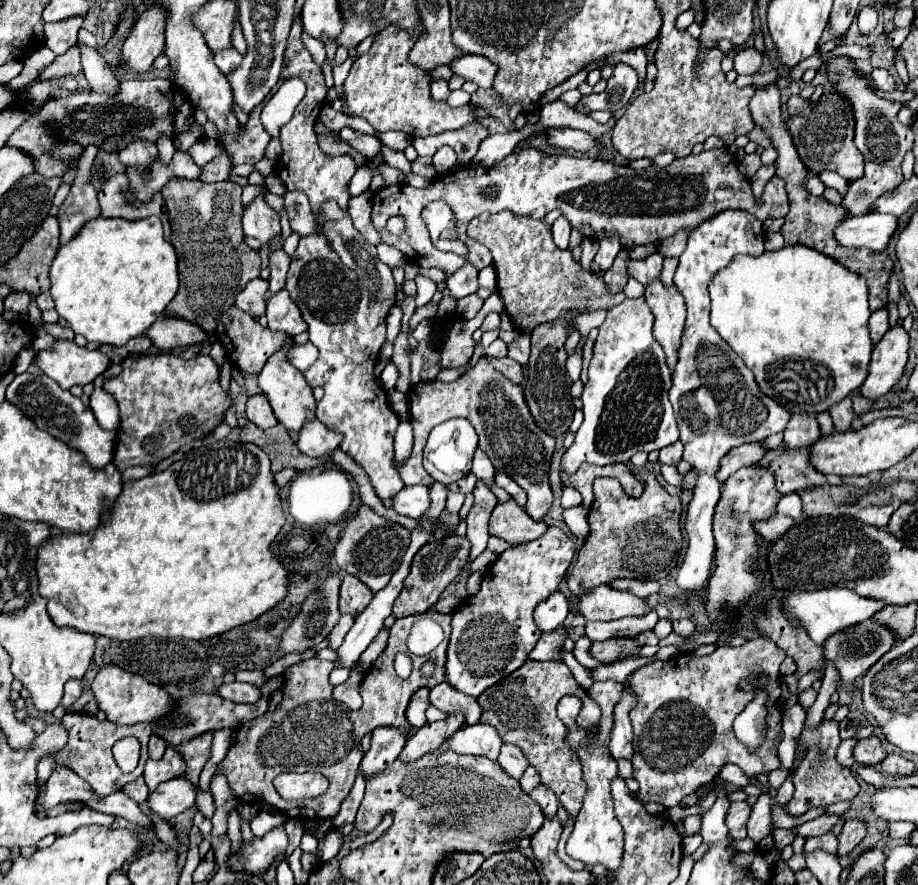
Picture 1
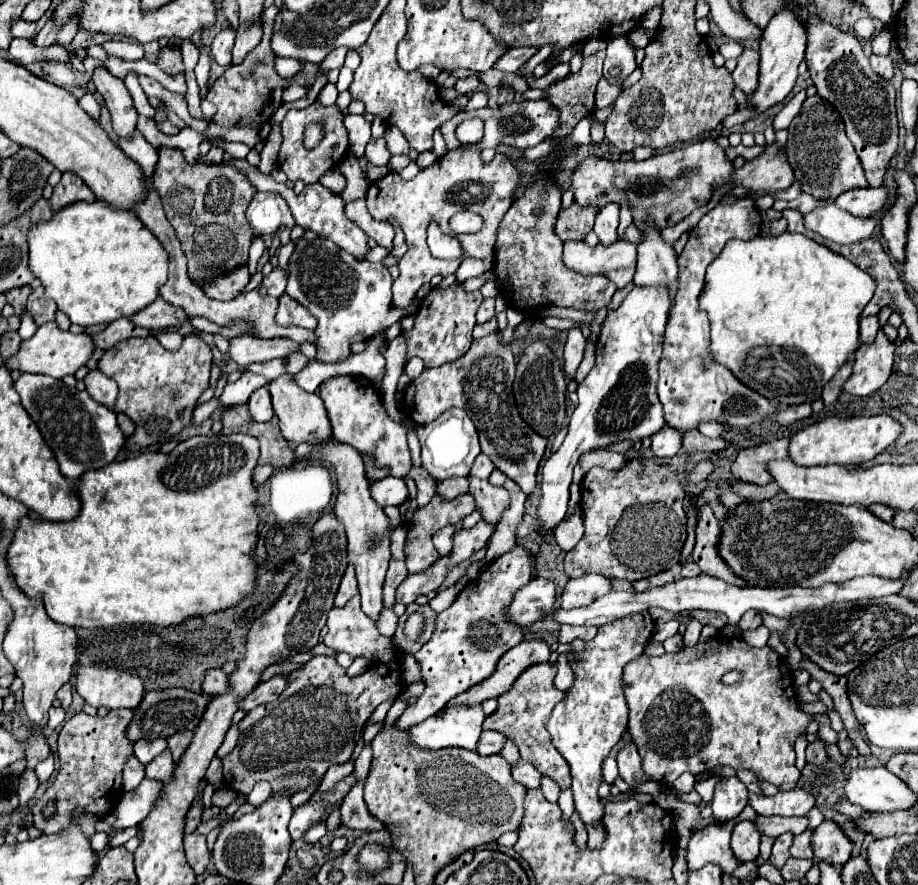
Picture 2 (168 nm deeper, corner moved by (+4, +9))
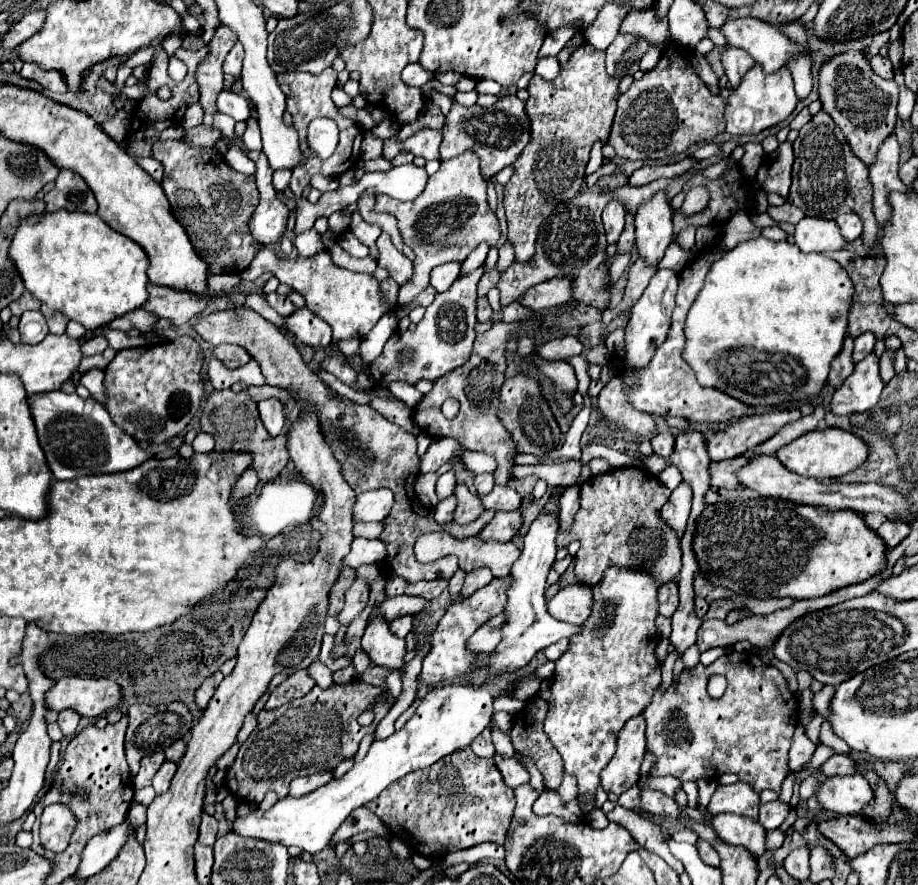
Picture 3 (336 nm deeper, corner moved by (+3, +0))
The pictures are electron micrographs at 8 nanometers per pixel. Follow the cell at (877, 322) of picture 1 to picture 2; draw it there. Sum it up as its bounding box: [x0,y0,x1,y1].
[860,317,880,343]

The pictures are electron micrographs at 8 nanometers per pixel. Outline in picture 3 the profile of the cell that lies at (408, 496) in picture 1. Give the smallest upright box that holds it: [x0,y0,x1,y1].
[353,488,395,522]

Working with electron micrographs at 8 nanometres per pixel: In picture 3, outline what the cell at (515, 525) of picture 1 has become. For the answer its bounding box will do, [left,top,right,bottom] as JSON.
[453,484,485,524]

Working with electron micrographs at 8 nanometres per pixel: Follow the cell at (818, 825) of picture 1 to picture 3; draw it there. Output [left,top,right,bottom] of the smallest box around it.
[711,814,767,856]

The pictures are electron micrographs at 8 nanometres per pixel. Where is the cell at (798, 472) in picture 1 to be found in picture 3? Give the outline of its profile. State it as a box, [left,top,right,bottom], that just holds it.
[711,456,747,488]

